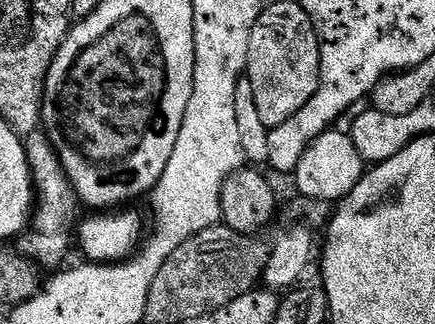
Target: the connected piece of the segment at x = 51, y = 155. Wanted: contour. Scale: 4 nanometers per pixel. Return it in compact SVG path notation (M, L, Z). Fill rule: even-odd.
M37 131L29 137L23 138L23 142L26 163L30 167L30 175L32 176L36 210L31 218L30 227L25 228L24 232L19 234L18 249L25 257L36 262L41 270L56 271L64 265L62 263L67 259L72 245L74 249L74 226L78 221L78 216L76 217L78 198L58 159L56 148L50 143L48 136L43 131Z

